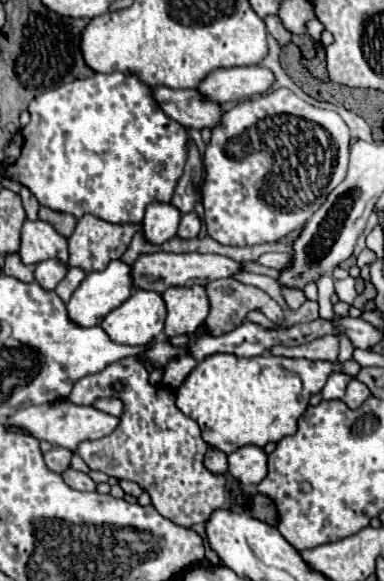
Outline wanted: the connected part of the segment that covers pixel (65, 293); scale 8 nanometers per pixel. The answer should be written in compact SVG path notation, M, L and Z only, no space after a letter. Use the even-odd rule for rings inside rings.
M69 267L65 279L55 287L55 293L63 299L63 301L69 301L71 293L81 285L81 281L85 279L85 273L81 269L75 269L75 267Z

